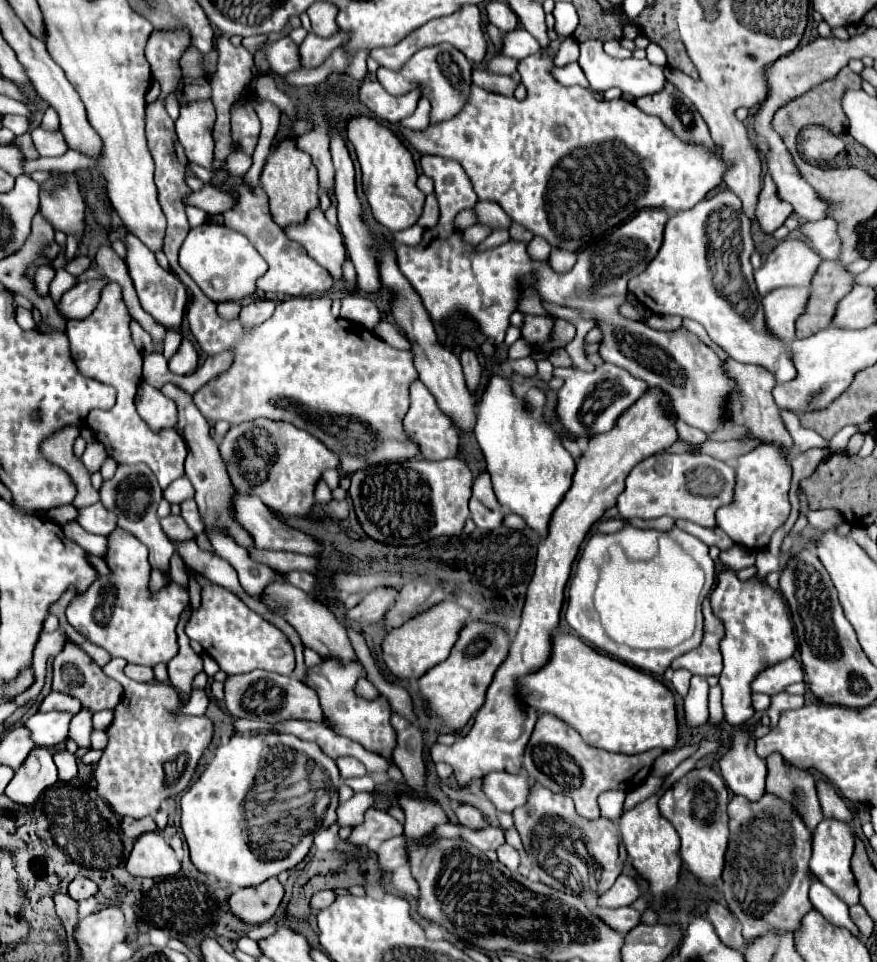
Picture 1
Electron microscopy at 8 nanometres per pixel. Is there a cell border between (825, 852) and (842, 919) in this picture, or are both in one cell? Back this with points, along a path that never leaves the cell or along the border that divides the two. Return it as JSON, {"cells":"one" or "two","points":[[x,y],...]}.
{"cells":"two","points":[[816,878],[823,882],[824,886],[832,890],[849,907]]}

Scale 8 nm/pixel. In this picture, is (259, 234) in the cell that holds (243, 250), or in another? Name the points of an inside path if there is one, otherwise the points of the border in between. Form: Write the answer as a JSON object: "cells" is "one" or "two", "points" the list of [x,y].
{"cells":"two","points":[[223,223],[239,233],[245,234],[256,247],[260,256],[268,263],[268,271],[260,279],[257,279],[258,292]]}

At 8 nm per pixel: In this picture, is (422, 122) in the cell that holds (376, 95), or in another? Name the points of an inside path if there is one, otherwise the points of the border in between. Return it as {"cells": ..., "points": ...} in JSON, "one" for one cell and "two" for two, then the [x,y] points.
{"cells":"two","points":[[398,125],[402,118],[407,118],[408,116],[411,116],[414,113],[414,110],[418,105],[418,100],[421,97]]}

